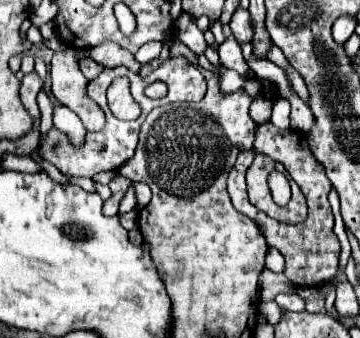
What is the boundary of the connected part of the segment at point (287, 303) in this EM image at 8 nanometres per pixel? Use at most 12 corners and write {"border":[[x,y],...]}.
{"border":[[282,294],[274,298],[288,312],[302,312],[306,300],[298,294]]}

